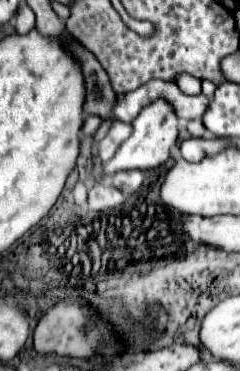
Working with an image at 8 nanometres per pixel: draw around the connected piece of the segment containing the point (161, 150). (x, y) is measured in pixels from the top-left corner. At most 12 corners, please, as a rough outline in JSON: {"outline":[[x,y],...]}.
{"outline":[[163,99],[145,107],[101,181],[155,169],[177,141],[177,117]]}

